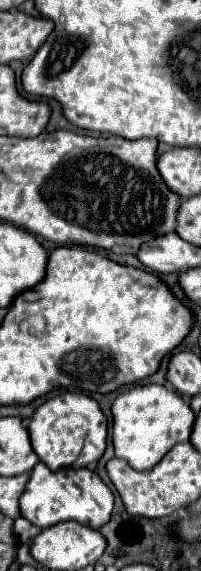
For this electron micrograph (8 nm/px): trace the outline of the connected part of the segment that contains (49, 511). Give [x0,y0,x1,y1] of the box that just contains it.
[19,463,113,529]

